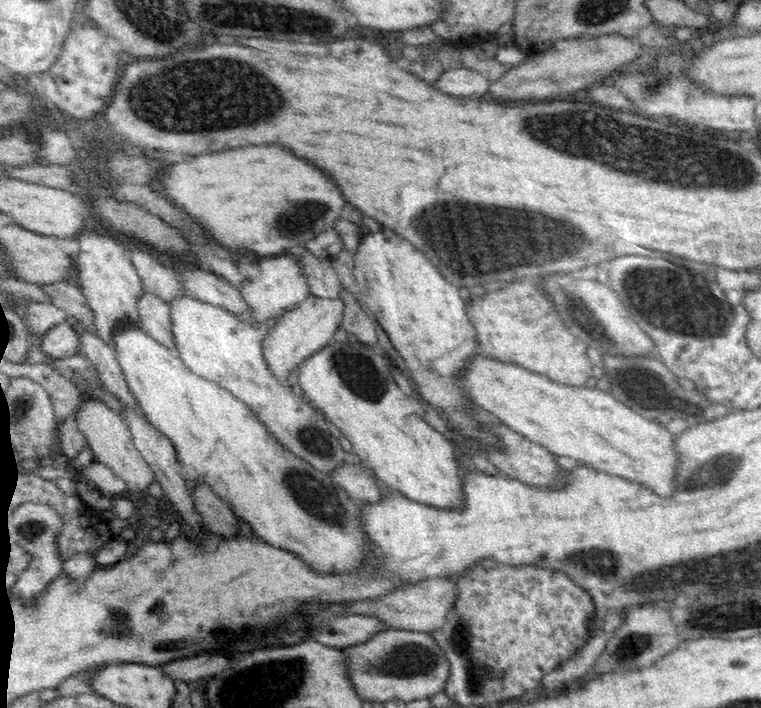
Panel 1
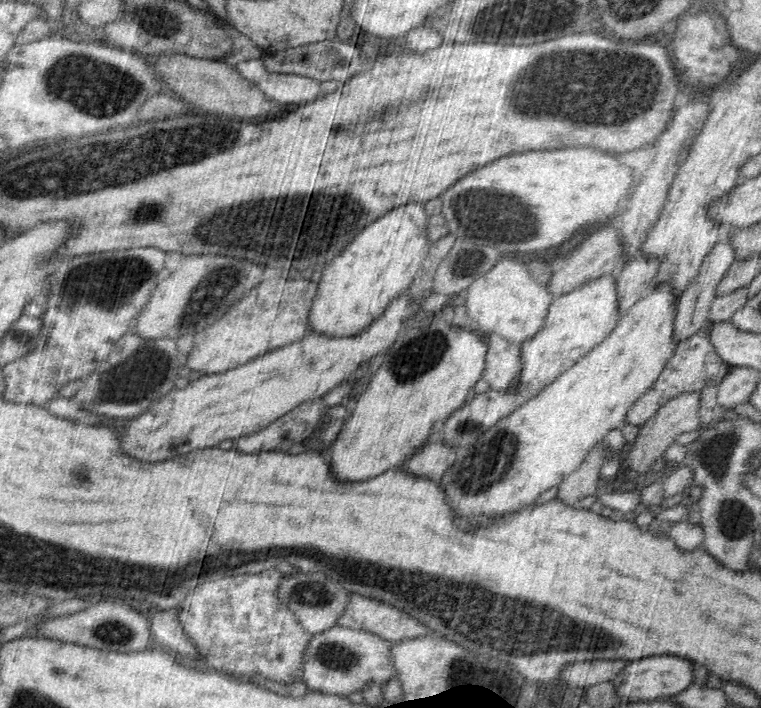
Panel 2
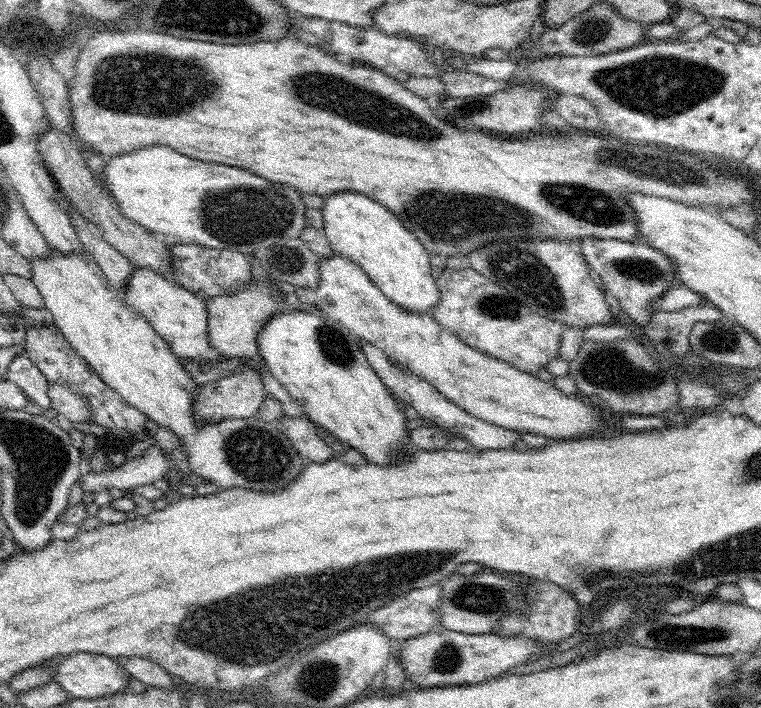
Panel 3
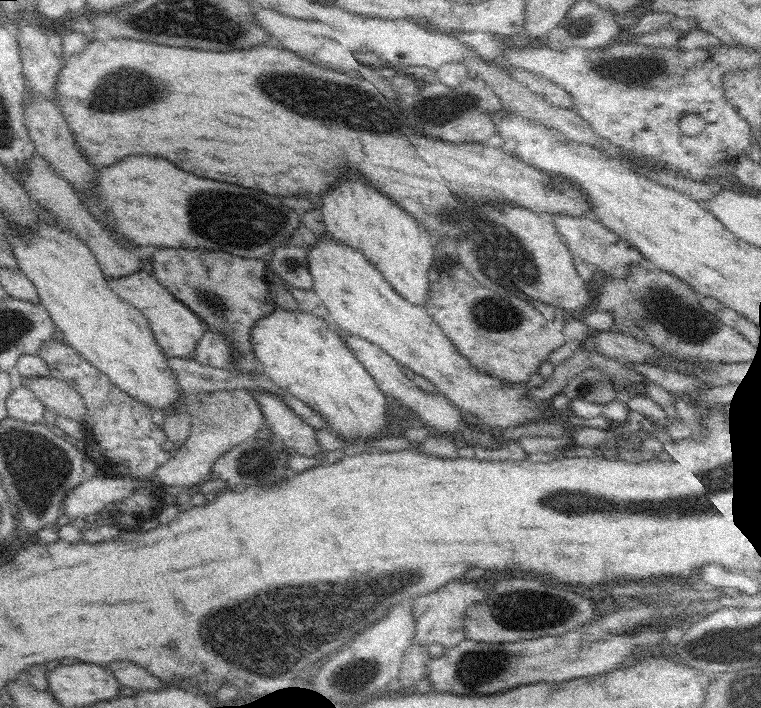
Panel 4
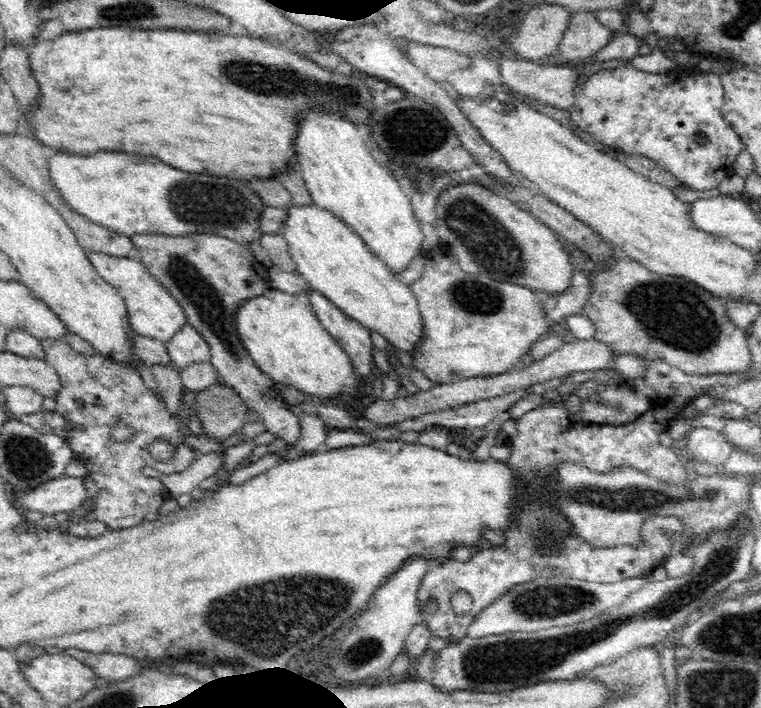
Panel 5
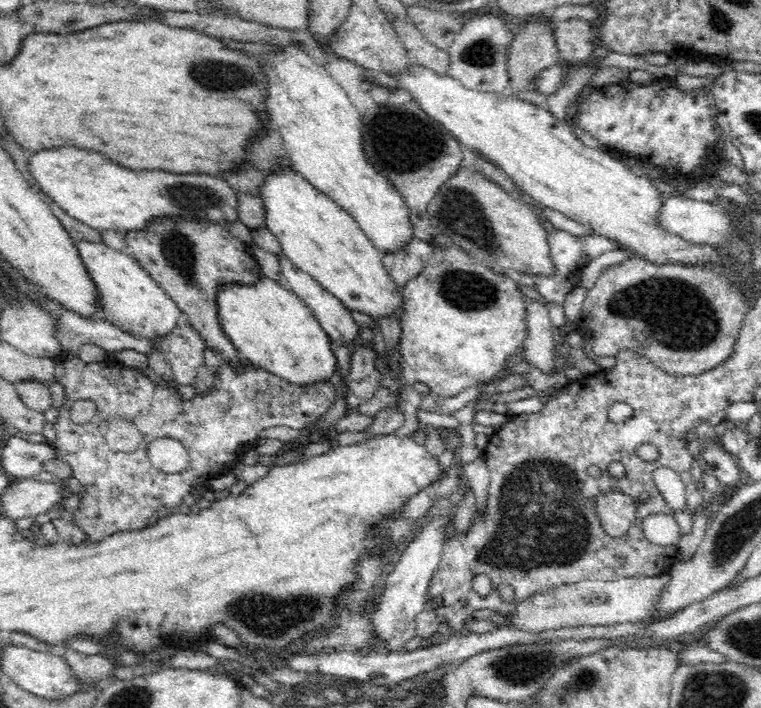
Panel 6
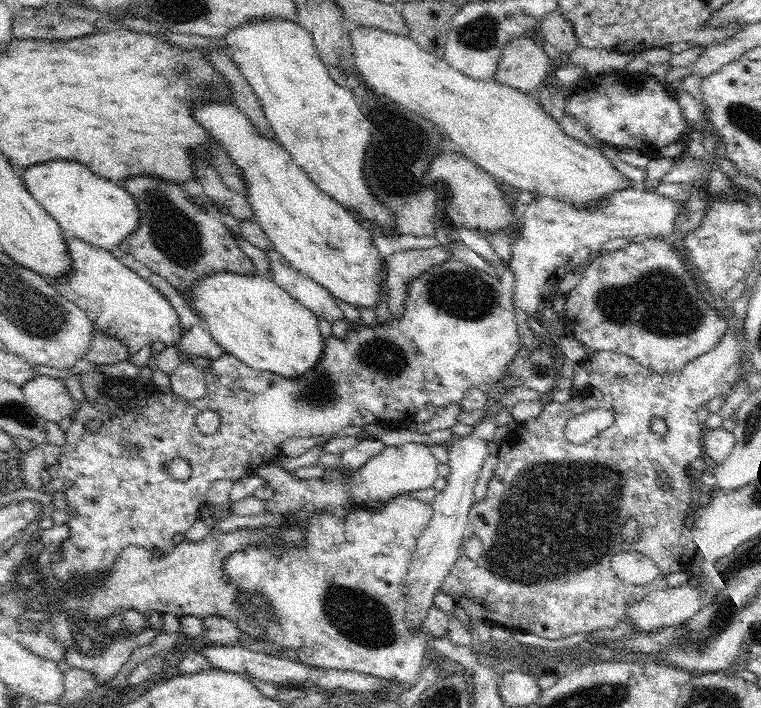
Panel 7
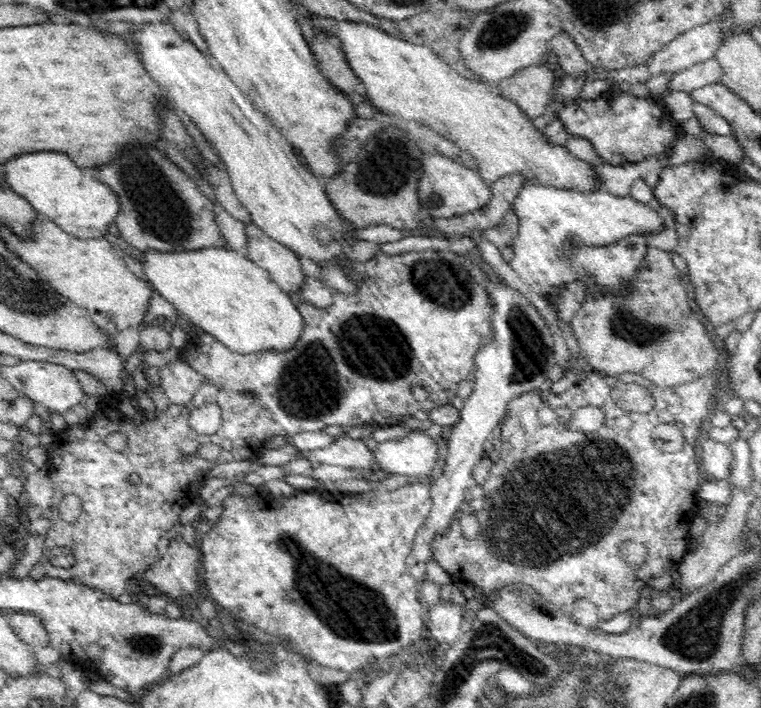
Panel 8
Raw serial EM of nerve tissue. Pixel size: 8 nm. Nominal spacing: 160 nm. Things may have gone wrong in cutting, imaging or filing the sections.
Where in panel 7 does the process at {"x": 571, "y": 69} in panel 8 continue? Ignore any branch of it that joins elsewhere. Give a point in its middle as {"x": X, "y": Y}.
{"x": 557, "y": 30}

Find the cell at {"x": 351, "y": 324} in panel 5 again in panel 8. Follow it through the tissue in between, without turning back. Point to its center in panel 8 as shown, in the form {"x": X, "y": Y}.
{"x": 282, "y": 264}

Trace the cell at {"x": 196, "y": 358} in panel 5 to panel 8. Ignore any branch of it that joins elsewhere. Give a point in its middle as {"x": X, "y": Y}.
{"x": 181, "y": 382}

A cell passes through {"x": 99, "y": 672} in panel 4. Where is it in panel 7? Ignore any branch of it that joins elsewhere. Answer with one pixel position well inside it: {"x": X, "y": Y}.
{"x": 33, "y": 678}

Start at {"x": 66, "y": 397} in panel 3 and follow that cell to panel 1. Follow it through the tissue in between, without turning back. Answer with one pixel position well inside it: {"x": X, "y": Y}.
{"x": 107, "y": 435}

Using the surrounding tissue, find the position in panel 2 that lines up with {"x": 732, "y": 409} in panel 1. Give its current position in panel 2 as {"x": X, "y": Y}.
{"x": 39, "y": 403}

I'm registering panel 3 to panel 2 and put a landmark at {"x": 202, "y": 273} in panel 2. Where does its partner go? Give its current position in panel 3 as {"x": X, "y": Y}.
{"x": 558, "y": 273}

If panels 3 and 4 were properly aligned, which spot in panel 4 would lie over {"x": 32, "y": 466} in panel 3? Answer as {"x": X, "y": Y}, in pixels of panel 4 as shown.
{"x": 39, "y": 475}

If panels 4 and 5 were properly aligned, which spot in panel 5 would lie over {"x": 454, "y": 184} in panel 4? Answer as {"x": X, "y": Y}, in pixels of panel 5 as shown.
{"x": 461, "y": 193}

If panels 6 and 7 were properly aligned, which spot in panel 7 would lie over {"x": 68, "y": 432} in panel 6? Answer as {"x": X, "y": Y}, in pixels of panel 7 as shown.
{"x": 75, "y": 443}

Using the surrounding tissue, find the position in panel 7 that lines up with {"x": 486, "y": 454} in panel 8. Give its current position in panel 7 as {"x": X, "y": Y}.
{"x": 493, "y": 465}

